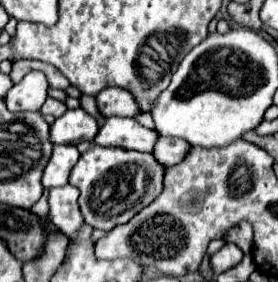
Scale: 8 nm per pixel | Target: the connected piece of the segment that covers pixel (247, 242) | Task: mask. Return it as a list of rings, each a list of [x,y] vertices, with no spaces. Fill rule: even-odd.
[[[243,221],[227,230],[223,239],[239,245],[244,255],[249,254],[253,245],[253,228],[250,223]]]

